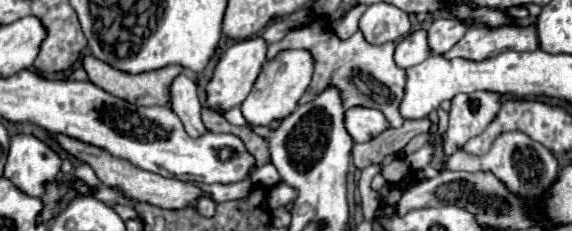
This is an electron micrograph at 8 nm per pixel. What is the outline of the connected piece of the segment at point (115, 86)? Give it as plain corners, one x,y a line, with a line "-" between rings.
87,56
83,58
83,66
89,74
89,80
93,84
97,84
99,88
103,88
105,92
117,96
117,98
123,98
131,104
139,104
139,106
167,106
171,102
171,94
169,94
169,86
171,82
185,72
183,66
167,66
167,68
161,68
161,70
155,70
155,72
143,72
139,76
127,76
127,72
119,72
115,68
111,68
109,64
103,64
101,60
95,60
93,56

